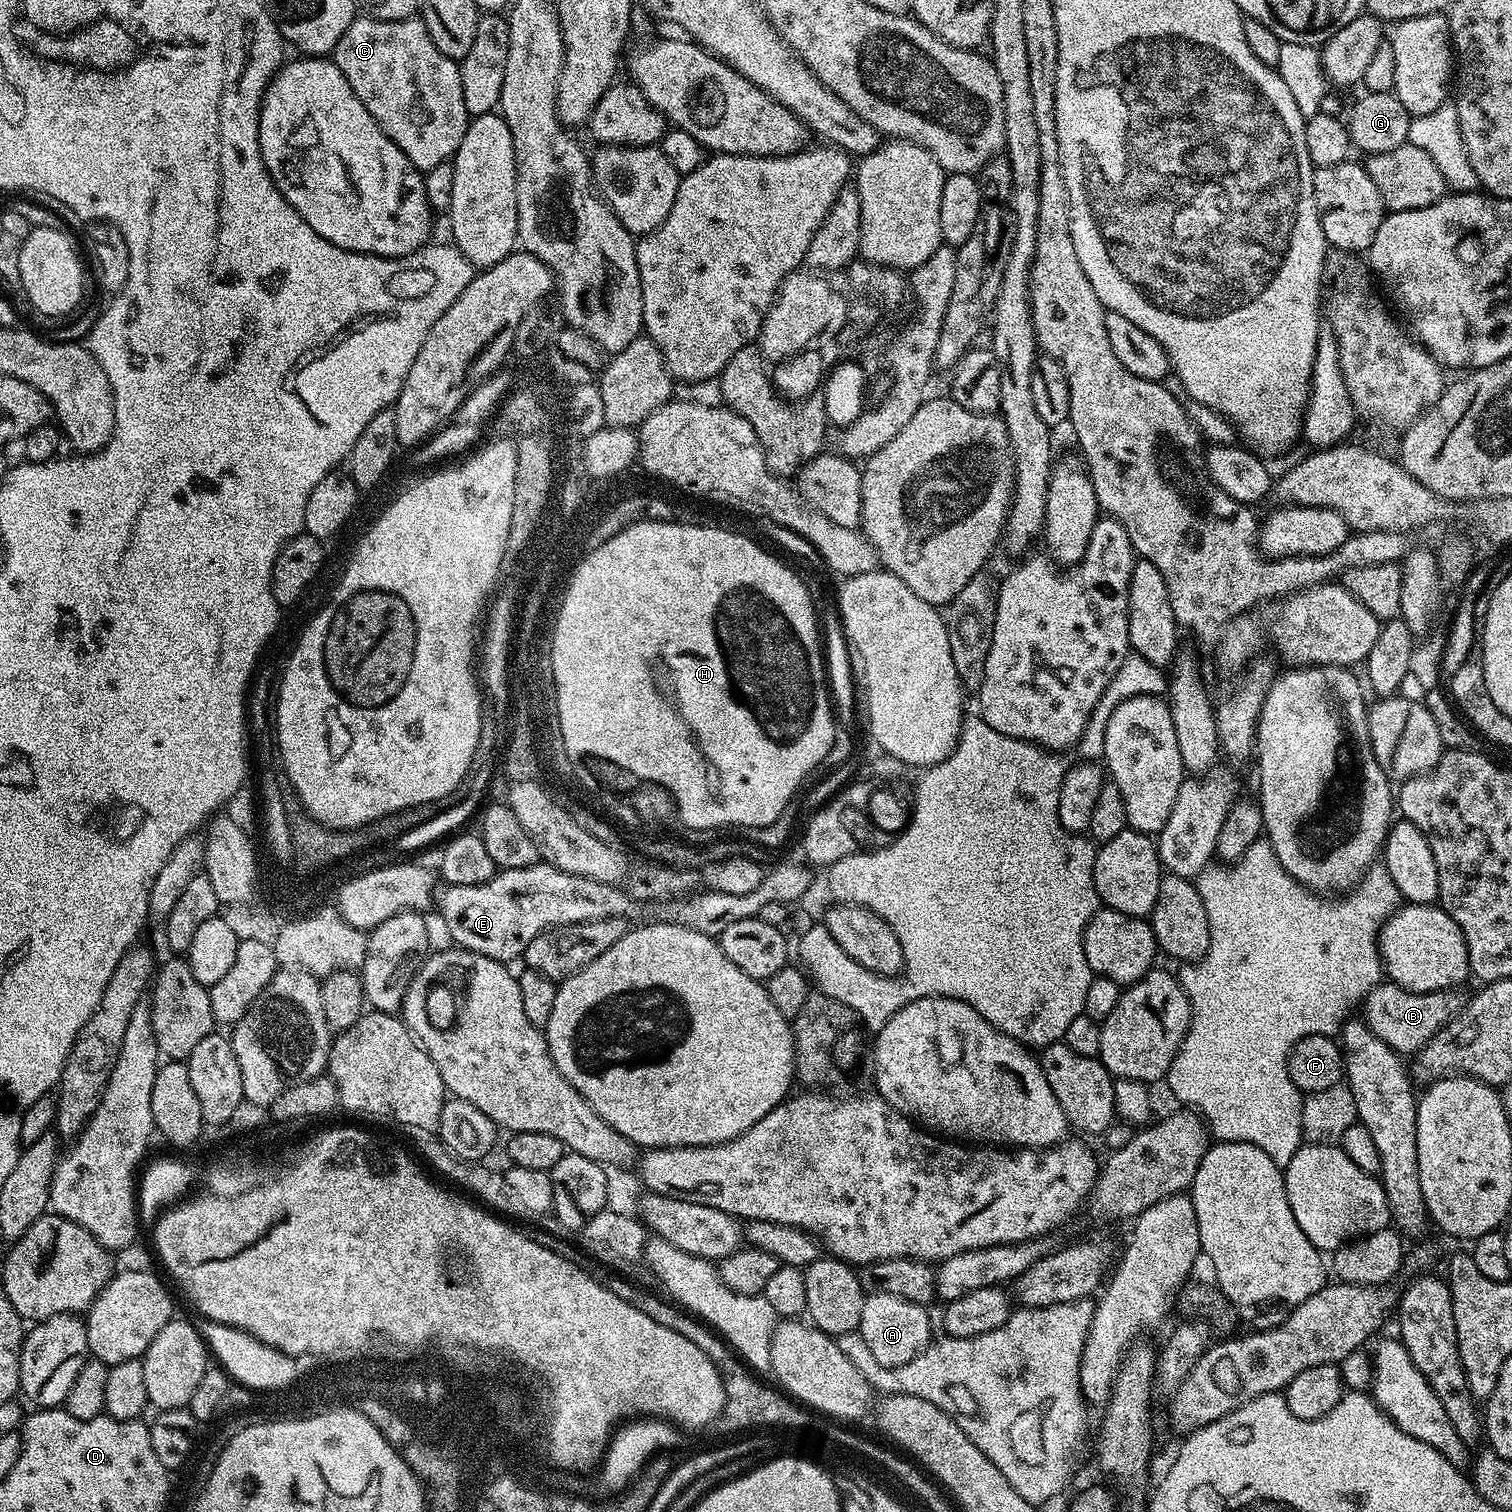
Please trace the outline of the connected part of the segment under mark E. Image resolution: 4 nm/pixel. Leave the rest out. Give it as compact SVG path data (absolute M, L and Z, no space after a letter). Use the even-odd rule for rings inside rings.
M543 862L497 871L478 886L454 884L443 890L445 892L441 891L438 896L438 908L440 904L440 916L451 943L501 962L523 957L526 946L547 928L591 920L614 920L625 915L623 887L566 874Z

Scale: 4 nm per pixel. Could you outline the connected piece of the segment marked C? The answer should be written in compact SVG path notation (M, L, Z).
M361 15L338 38L330 59L346 74L362 106L419 172L451 161L470 119L462 98L460 65L434 46L423 19L376 20Z

